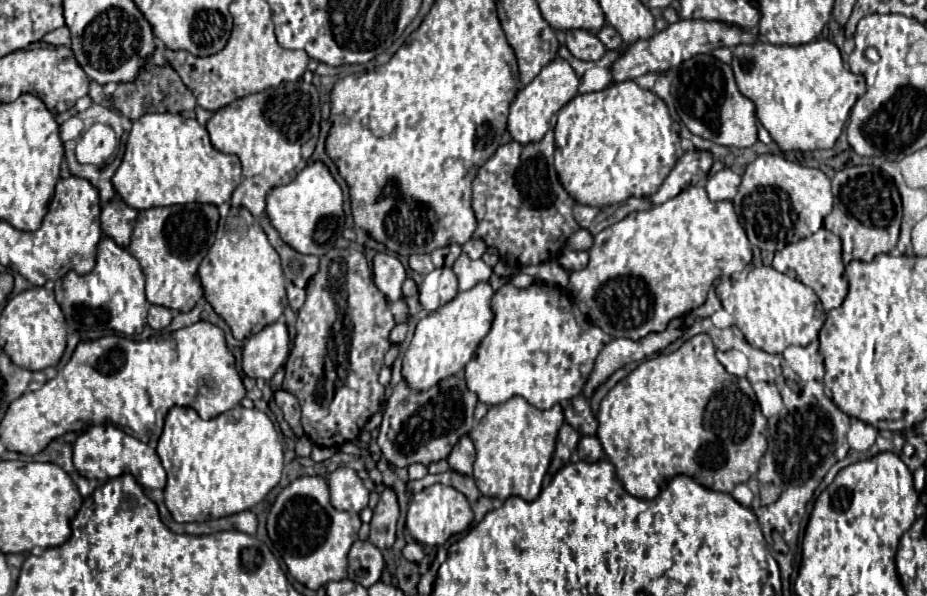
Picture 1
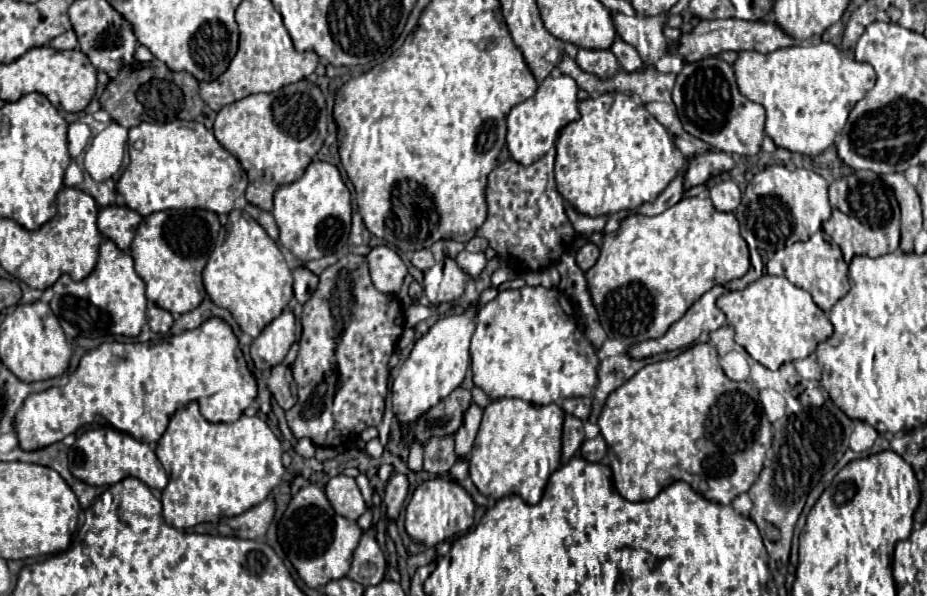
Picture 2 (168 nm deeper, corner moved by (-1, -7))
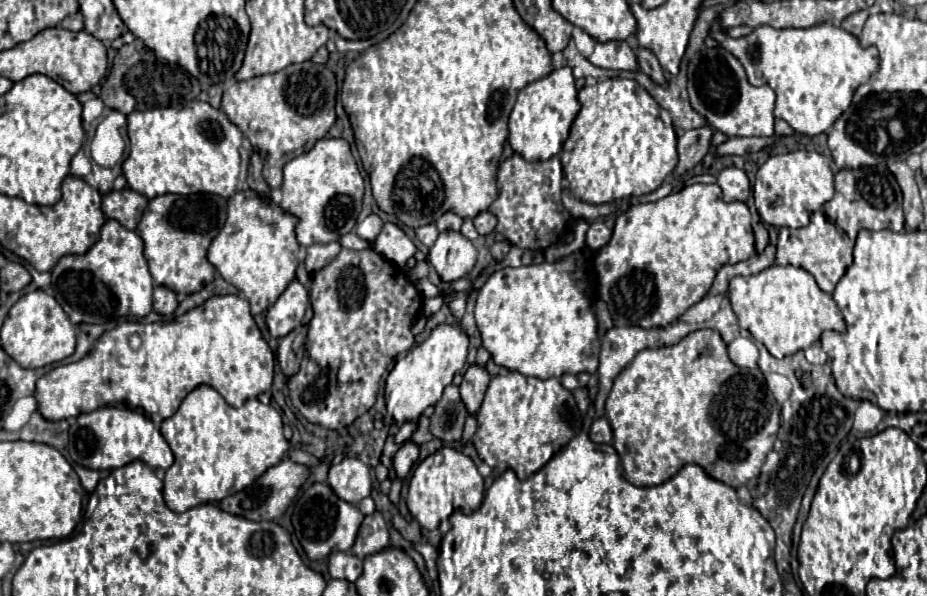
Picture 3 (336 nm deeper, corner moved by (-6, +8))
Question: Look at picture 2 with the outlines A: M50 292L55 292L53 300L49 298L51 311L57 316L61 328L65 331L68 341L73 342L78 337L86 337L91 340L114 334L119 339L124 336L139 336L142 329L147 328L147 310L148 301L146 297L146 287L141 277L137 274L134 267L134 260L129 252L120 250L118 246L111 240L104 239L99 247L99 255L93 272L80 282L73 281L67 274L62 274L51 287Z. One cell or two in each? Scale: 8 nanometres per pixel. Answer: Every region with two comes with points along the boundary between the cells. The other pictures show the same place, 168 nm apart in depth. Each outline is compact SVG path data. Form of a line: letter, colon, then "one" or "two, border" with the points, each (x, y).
A: one

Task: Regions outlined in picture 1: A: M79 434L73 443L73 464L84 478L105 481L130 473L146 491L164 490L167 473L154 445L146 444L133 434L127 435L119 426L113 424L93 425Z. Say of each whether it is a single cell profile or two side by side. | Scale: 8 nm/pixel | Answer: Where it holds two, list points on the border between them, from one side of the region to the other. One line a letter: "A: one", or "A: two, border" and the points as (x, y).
A: one

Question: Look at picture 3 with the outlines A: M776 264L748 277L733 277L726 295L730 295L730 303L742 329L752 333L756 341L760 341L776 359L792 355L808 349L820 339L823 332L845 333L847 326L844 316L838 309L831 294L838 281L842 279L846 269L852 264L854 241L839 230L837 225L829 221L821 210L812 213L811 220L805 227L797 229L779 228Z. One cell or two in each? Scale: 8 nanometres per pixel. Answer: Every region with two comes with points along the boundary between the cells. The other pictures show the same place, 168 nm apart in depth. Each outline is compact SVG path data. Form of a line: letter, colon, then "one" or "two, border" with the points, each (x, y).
A: two, border (776, 264), (792, 264), (804, 268), (813, 277), (815, 282), (825, 292), (830, 294)

